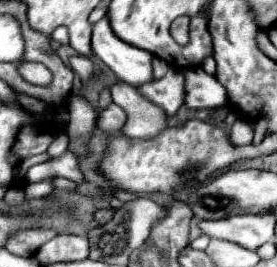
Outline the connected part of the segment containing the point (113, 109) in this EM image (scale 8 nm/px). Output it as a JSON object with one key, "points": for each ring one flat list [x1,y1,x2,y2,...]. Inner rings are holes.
{"points":[[110,103,106,109,99,112,97,124,104,133,118,133,124,121,126,121,126,113,122,111,122,107,118,107,116,103]]}

